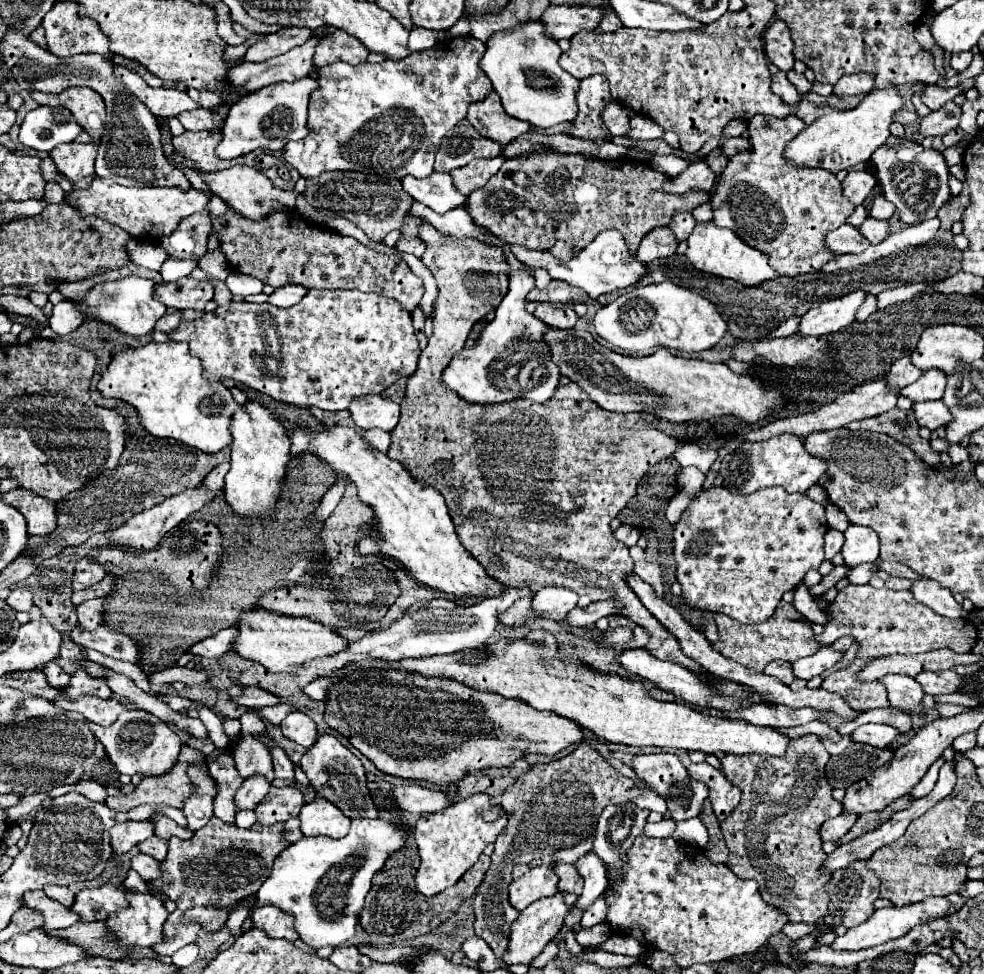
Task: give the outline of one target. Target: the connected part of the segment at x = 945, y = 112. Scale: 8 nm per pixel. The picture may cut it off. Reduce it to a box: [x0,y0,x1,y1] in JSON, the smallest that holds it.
[903,101,961,145]

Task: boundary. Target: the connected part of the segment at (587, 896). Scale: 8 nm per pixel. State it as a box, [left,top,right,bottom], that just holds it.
[575,853,607,909]

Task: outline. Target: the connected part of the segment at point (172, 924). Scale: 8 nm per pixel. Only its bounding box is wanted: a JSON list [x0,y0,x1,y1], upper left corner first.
[147,817,287,955]

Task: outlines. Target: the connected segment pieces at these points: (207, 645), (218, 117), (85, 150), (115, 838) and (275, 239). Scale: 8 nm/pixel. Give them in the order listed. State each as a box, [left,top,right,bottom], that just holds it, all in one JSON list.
[[189,627,237,657],[177,107,229,131],[49,143,97,179],[111,819,155,857],[213,209,423,313]]

